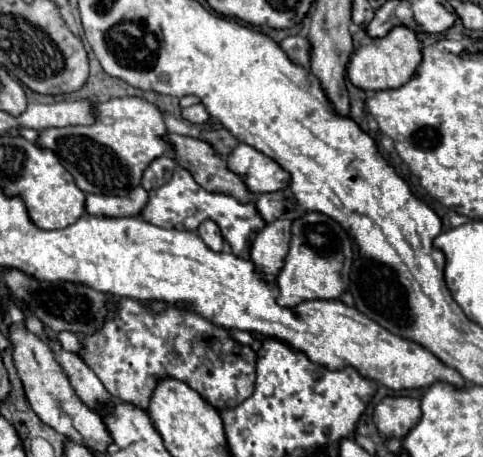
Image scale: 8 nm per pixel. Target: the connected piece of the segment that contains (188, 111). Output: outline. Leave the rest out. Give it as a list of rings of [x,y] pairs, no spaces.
[[[195,104],[195,106],[183,108],[181,114],[183,114],[183,118],[187,118],[189,122],[195,122],[195,124],[203,124],[203,122],[209,120],[209,114],[207,114],[203,104]]]

